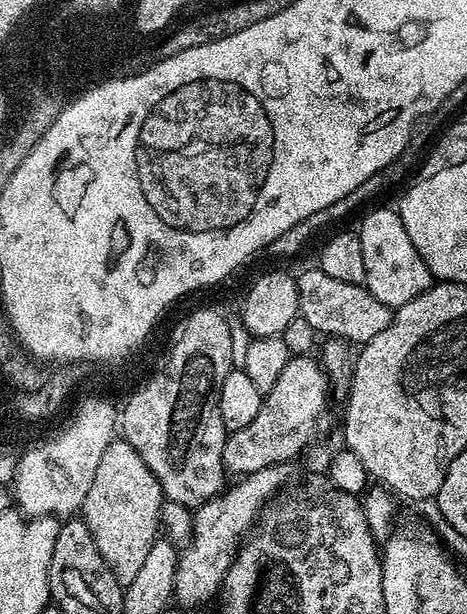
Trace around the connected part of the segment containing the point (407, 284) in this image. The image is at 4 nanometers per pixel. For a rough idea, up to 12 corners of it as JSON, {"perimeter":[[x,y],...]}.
{"perimeter":[[396,209],[359,225],[363,285],[396,308],[434,285]]}

